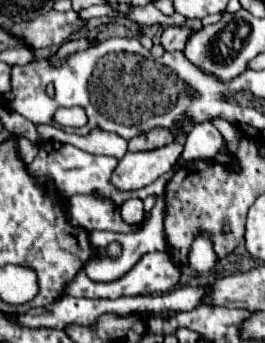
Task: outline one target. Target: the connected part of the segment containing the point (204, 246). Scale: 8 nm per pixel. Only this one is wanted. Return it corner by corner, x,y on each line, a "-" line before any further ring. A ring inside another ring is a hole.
209,233
195,235
195,239
189,247
189,257
187,257
189,269
195,273
207,273
215,267
217,261
219,261
219,257
213,249
213,237

